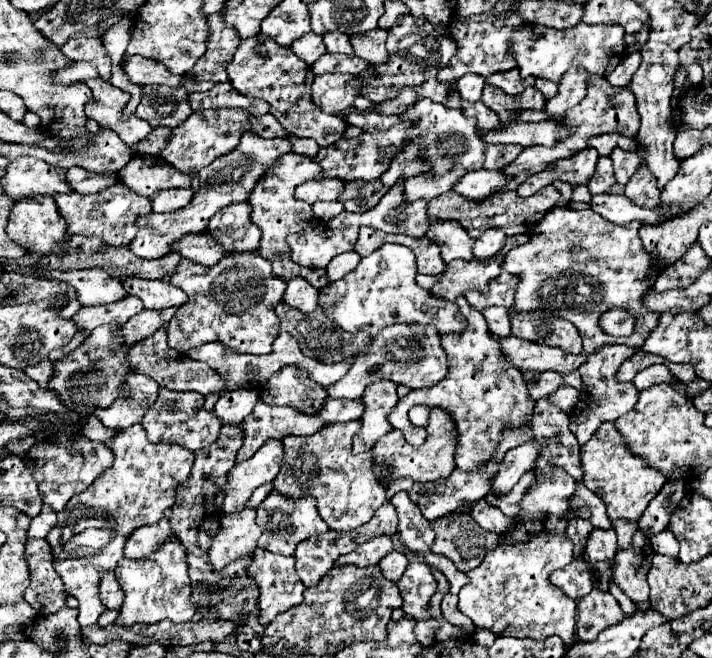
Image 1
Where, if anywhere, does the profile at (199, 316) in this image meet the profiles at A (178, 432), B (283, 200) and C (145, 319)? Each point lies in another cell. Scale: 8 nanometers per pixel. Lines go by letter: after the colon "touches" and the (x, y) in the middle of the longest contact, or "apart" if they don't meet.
A: apart
B: touches (270, 267)
C: touches (173, 316)

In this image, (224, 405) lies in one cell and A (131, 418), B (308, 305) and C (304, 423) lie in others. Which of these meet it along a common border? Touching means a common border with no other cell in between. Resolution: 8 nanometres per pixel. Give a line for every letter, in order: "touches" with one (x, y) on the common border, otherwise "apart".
A: apart
B: apart
C: touches (250, 413)

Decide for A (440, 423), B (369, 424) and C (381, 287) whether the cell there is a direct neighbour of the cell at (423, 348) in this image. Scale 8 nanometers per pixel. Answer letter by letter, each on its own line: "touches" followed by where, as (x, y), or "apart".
A: apart
B: touches (377, 381)
C: touches (408, 324)

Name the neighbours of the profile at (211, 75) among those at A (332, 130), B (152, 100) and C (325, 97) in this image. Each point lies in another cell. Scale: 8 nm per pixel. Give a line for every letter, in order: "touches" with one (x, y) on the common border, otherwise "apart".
A: touches (231, 60)
B: touches (184, 89)
C: apart

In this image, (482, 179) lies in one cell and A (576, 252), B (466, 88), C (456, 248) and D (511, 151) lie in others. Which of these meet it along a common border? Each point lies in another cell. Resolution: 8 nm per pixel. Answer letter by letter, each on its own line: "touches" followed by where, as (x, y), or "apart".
A: apart
B: apart
C: apart
D: touches (491, 169)

